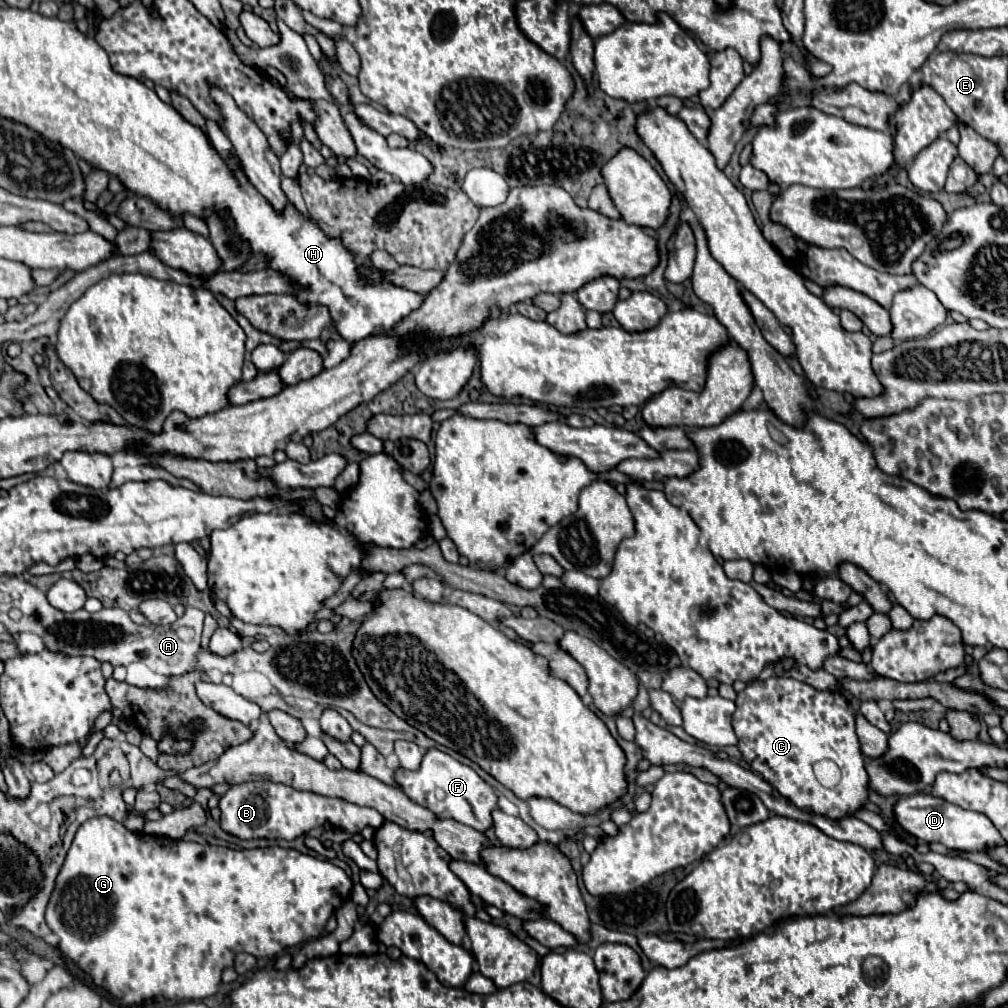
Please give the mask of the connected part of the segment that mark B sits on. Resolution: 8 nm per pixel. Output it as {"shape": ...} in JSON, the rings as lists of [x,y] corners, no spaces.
{"shape":[[[246,782],[246,786],[230,786],[220,798],[222,810],[222,830],[250,840],[250,838],[276,838],[276,840],[294,840],[296,836],[308,834],[312,828],[318,828],[330,822],[334,828],[344,828],[352,834],[360,832],[366,826],[380,828],[386,820],[376,810],[366,806],[354,806],[342,798],[328,798],[314,792],[294,790],[292,786],[282,786],[278,782]]]}

